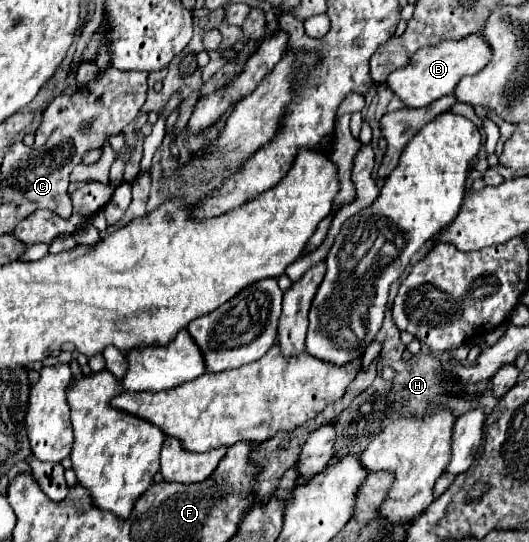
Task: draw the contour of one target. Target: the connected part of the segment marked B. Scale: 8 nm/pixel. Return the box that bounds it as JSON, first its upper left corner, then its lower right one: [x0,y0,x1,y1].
[386,34,488,108]

